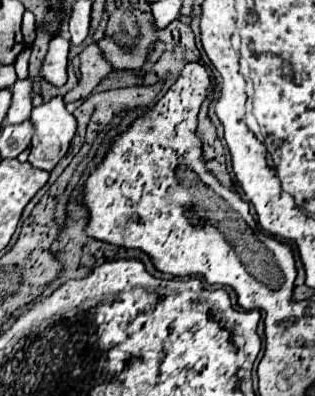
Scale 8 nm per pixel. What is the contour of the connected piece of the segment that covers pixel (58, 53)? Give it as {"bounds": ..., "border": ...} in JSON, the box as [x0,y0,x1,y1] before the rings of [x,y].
{"bounds":[42,37,68,85],"border":[[[54,37],[50,41],[50,49],[48,49],[48,55],[44,59],[44,65],[42,65],[42,73],[46,77],[46,81],[54,83],[54,85],[64,85],[68,75],[66,75],[66,69],[68,69],[68,39],[64,37]]]}

